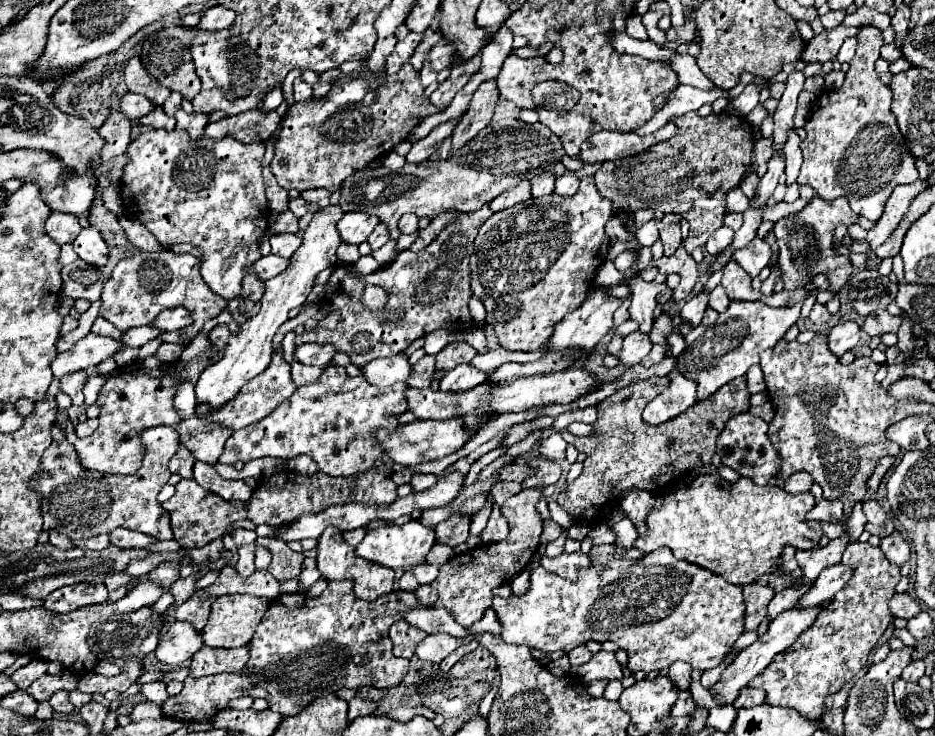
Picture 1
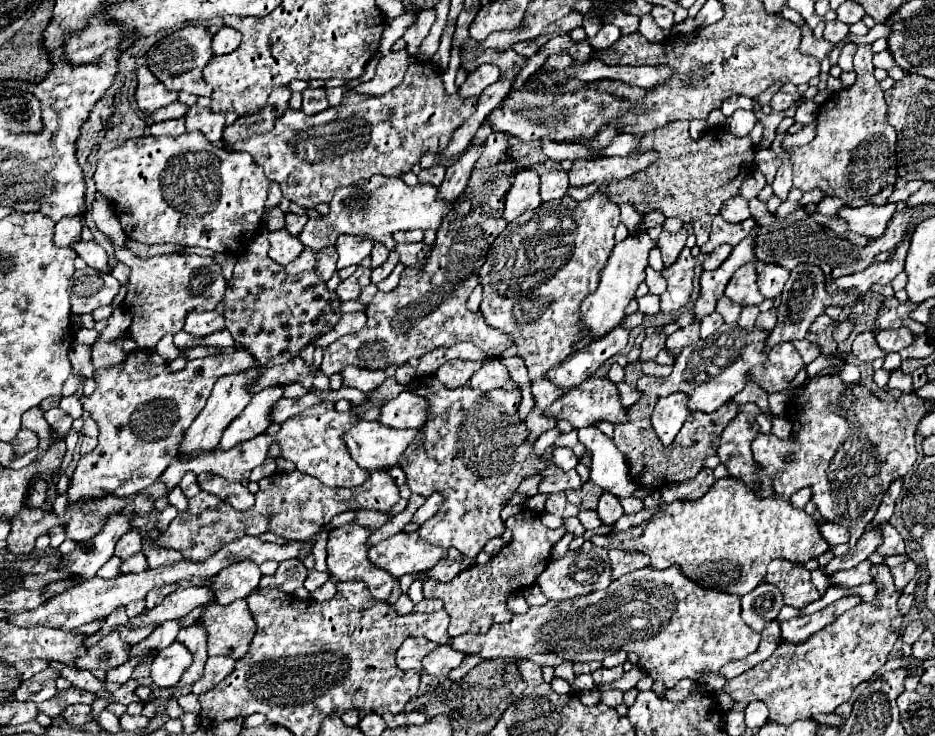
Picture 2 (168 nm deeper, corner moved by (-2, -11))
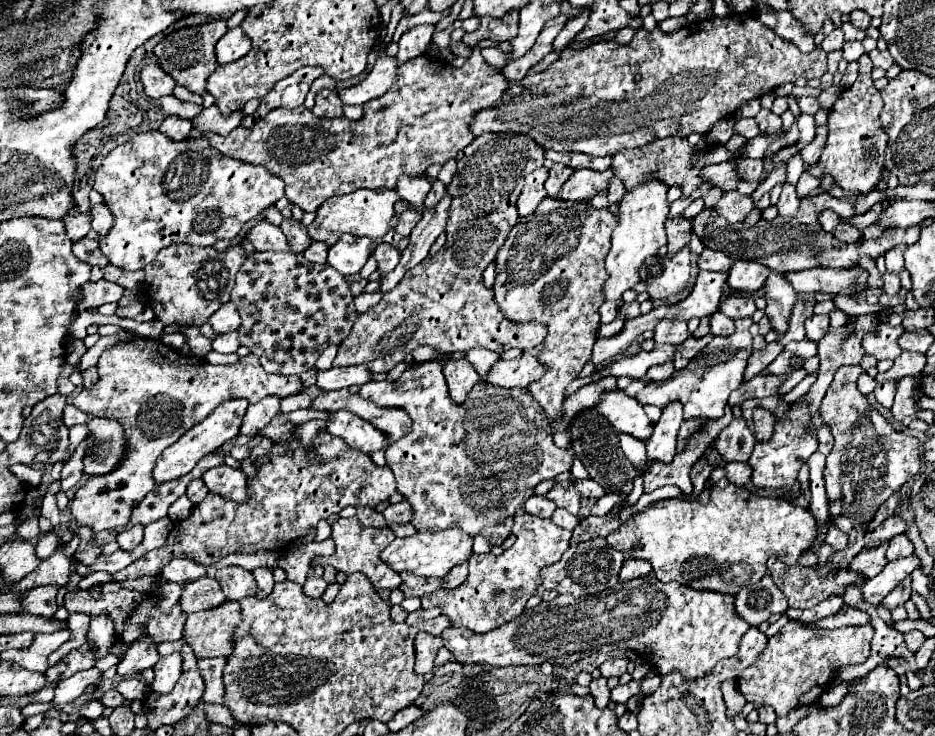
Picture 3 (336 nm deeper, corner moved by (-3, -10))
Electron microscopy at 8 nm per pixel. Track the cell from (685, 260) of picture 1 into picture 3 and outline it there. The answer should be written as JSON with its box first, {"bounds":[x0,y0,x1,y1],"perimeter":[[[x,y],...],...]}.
{"bounds":[647,247,691,301],"perimeter":[[[683,247],[679,253],[675,253],[673,257],[669,257],[663,263],[663,271],[659,275],[647,277],[647,281],[649,281],[647,293],[651,295],[651,299],[667,301],[667,299],[671,299],[677,293],[687,289],[687,283],[689,283],[689,253],[691,253],[689,247]]]}

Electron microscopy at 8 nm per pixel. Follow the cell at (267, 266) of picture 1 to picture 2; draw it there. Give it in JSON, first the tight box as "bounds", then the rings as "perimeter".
{"bounds":[286,248,318,274],"perimeter":[[[304,248],[302,254],[286,266],[286,272],[288,274],[298,274],[298,272],[304,272],[304,270],[312,270],[314,268],[314,260],[318,260],[314,256],[314,252],[316,250],[312,250],[312,248]]]}

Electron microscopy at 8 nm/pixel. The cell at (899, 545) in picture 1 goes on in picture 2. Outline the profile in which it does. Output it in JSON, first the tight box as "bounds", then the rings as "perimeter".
{"bounds":[890,562,918,594],"perimeter":[[[906,562],[906,564],[900,564],[900,566],[896,566],[896,568],[890,568],[890,572],[892,572],[892,576],[894,576],[894,586],[898,588],[898,592],[902,594],[902,590],[906,588],[906,584],[910,582],[910,580],[914,580],[914,576],[916,576],[916,570],[918,570],[918,566],[916,566],[916,562]]]}

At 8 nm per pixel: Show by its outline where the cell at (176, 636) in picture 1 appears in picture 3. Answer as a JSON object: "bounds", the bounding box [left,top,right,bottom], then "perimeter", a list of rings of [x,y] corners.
{"bounds":[151,653,181,693],"perimeter":[[[171,653],[161,657],[155,667],[155,679],[151,683],[153,691],[157,693],[167,693],[171,691],[171,687],[175,687],[179,675],[181,675],[181,653]]]}

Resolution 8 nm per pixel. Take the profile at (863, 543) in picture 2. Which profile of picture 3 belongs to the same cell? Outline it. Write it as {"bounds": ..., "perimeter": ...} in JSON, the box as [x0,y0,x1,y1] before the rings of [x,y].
{"bounds":[867,515,905,549],"perimeter":[[[893,515],[893,517],[885,519],[877,529],[873,529],[873,531],[869,533],[867,547],[873,549],[873,547],[877,547],[879,541],[889,541],[891,537],[895,537],[895,535],[899,535],[899,533],[903,533],[903,531],[905,531],[905,523],[903,523],[903,519]]]}

